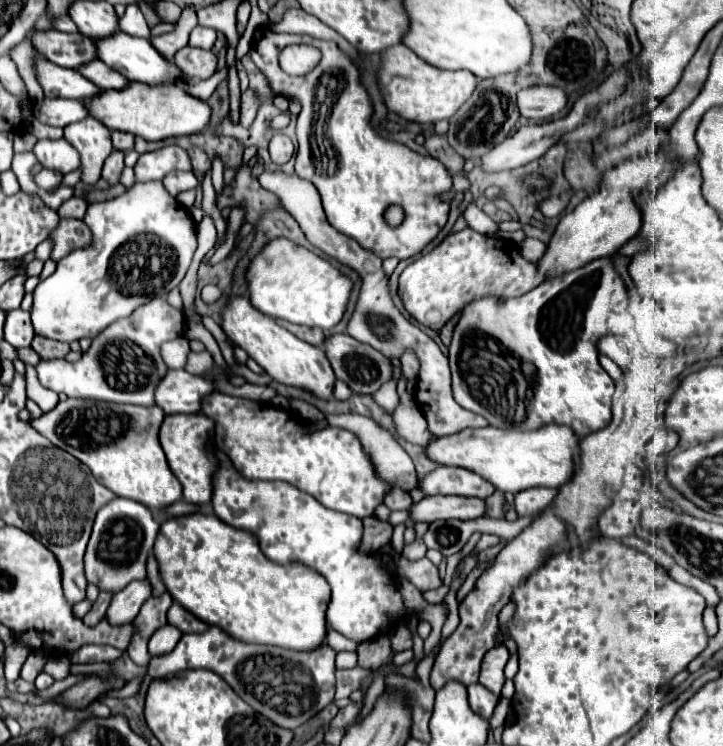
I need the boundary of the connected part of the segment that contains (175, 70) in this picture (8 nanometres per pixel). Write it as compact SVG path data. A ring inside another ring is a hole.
M124 32L114 34L112 38L102 38L96 42L98 46L98 58L102 62L106 62L108 66L112 66L114 70L118 70L120 74L124 74L128 80L132 82L144 82L148 86L160 86L160 84L190 84L192 78L188 74L184 74L174 60L164 58L152 44L150 40L144 38L134 38L128 36Z

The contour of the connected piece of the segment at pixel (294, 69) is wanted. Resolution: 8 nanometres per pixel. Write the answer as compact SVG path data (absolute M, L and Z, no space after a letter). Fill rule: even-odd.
M286 46L280 52L280 68L290 76L304 76L320 62L320 50L314 46Z

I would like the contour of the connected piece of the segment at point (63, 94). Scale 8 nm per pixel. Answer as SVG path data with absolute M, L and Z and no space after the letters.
M38 60L34 70L48 98L72 98L78 102L86 102L102 94L102 90L94 82L84 78L80 72L62 70L60 66L54 66L52 62Z

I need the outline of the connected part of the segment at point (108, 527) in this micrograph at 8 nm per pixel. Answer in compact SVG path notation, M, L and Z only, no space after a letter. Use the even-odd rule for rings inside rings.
M114 498L104 508L100 508L84 556L84 570L88 582L96 582L102 590L118 592L128 582L146 578L146 558L152 552L158 528L160 526L152 518L152 512L140 502L128 498Z

